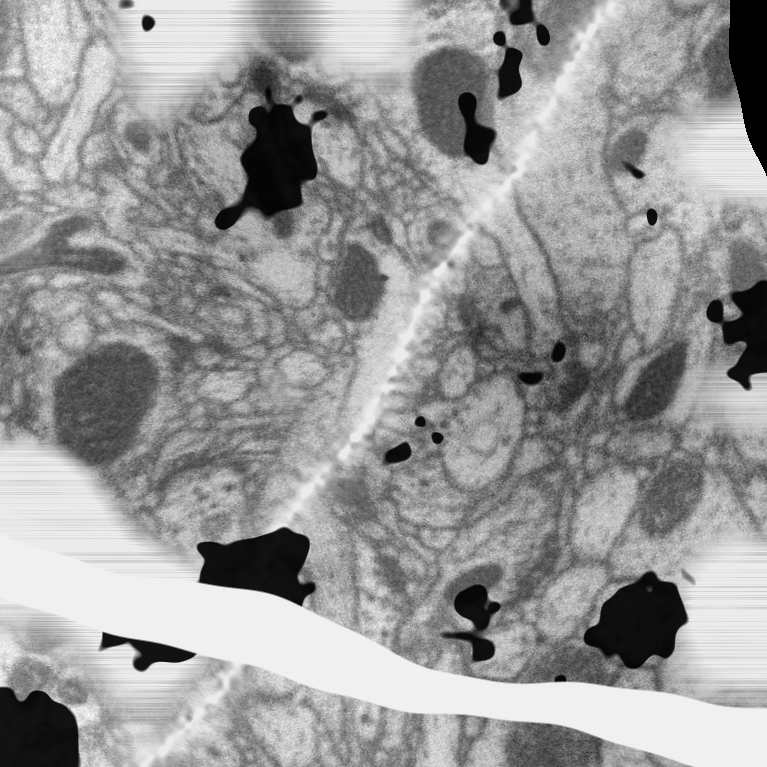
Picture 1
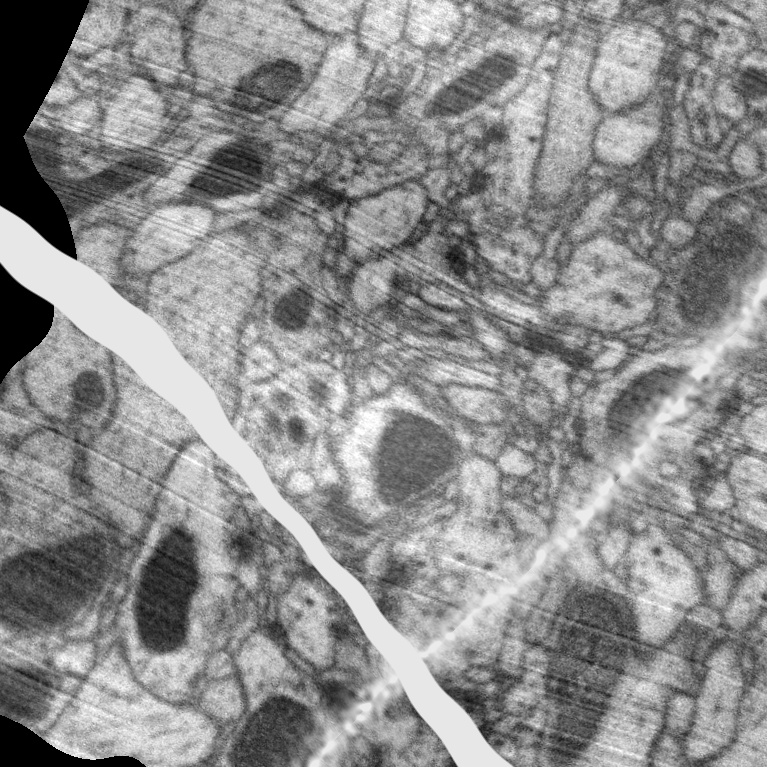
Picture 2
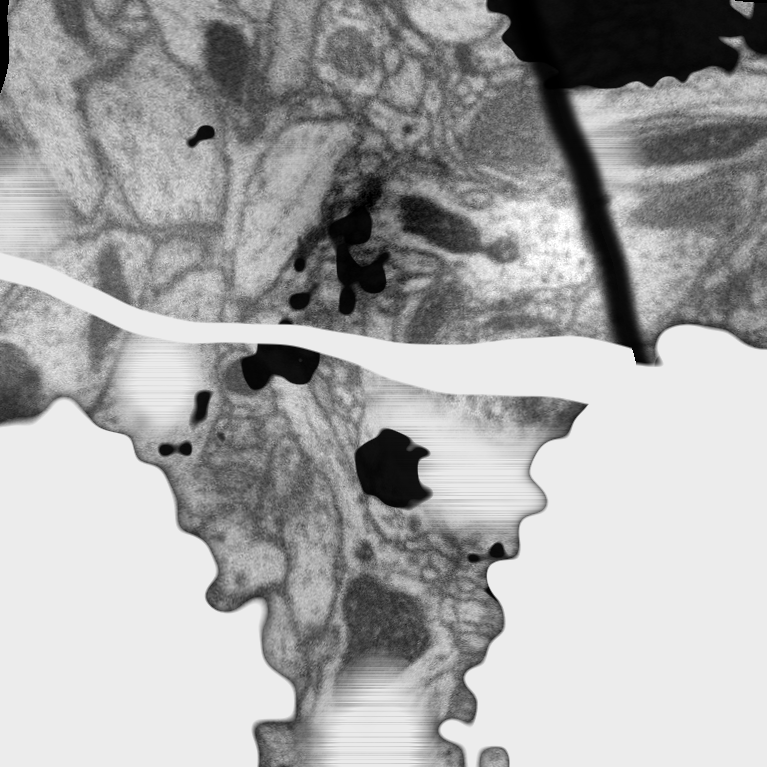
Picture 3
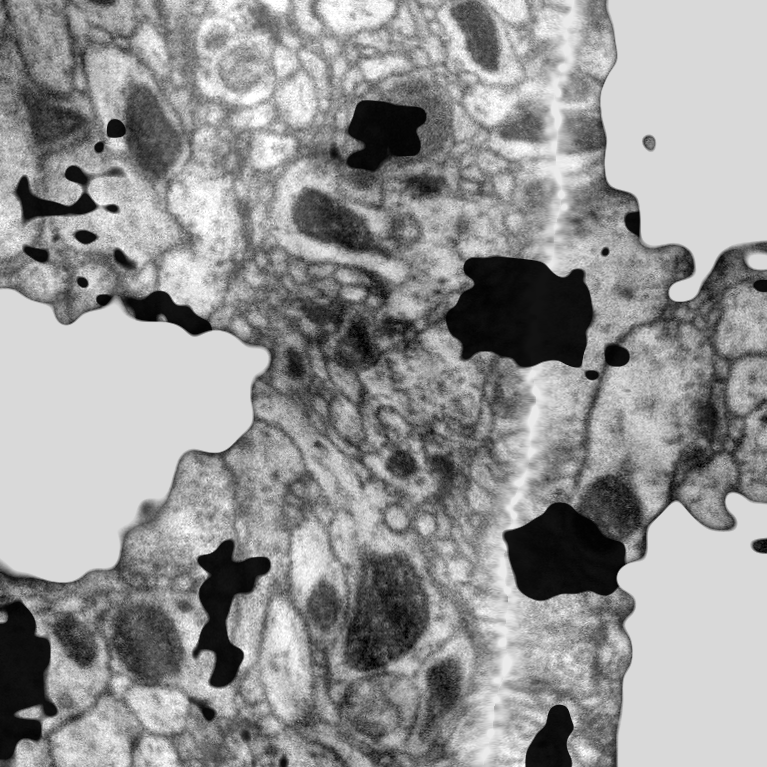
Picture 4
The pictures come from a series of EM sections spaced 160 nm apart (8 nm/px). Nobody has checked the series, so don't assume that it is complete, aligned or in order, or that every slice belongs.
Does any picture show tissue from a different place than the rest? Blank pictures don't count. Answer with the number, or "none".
none

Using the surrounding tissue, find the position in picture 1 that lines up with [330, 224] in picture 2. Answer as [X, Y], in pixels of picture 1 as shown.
[528, 433]

